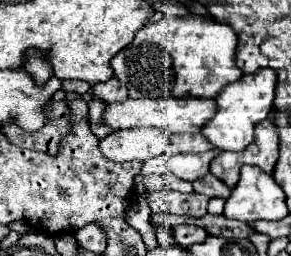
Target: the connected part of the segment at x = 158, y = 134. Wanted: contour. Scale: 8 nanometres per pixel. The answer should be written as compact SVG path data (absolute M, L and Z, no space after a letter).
M155 127L121 129L99 141L99 149L111 161L147 161L167 151L167 135Z

